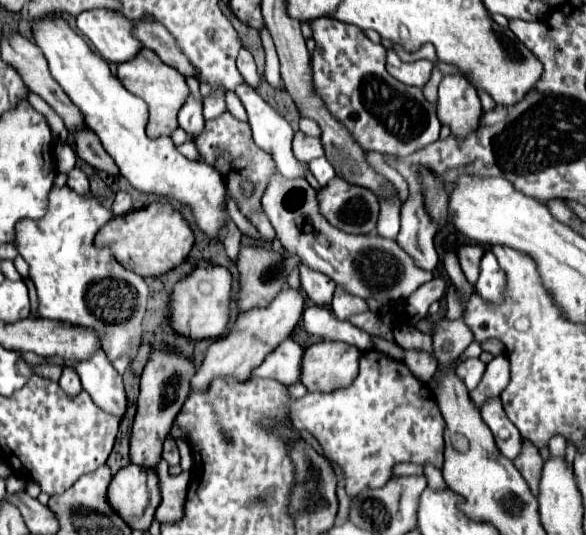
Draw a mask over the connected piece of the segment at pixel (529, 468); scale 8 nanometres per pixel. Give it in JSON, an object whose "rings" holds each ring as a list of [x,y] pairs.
{"rings":[[[524,440],[524,450],[516,458],[514,466],[520,470],[520,474],[524,476],[526,484],[530,486],[530,490],[534,492],[536,498],[540,494],[540,470],[542,470],[542,464],[544,464],[544,460],[542,460],[540,452],[528,440]]]}

